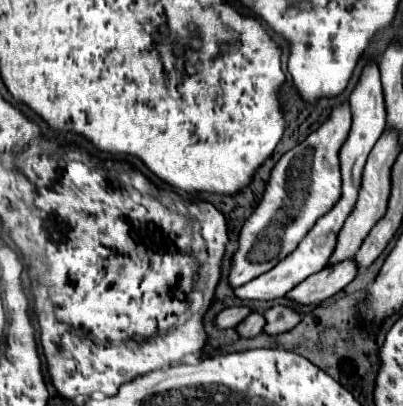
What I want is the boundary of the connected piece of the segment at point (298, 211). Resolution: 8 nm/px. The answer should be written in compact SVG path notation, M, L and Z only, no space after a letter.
M344 101L330 111L328 119L316 131L312 131L300 145L280 157L272 169L262 201L240 229L238 249L232 255L228 275L230 287L236 289L272 269L278 261L292 253L312 229L312 225L336 205L342 191L338 153L348 137L350 125L352 111L348 101Z

